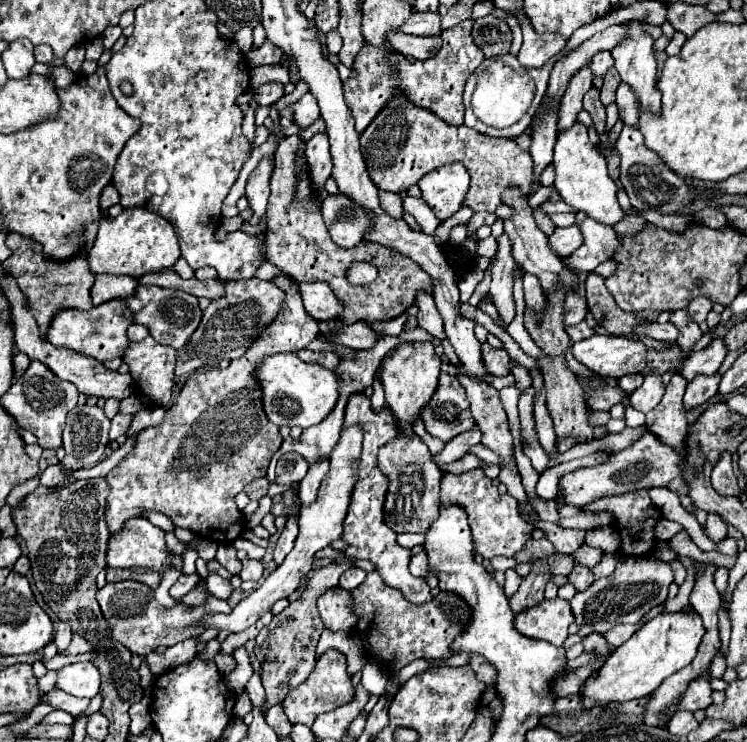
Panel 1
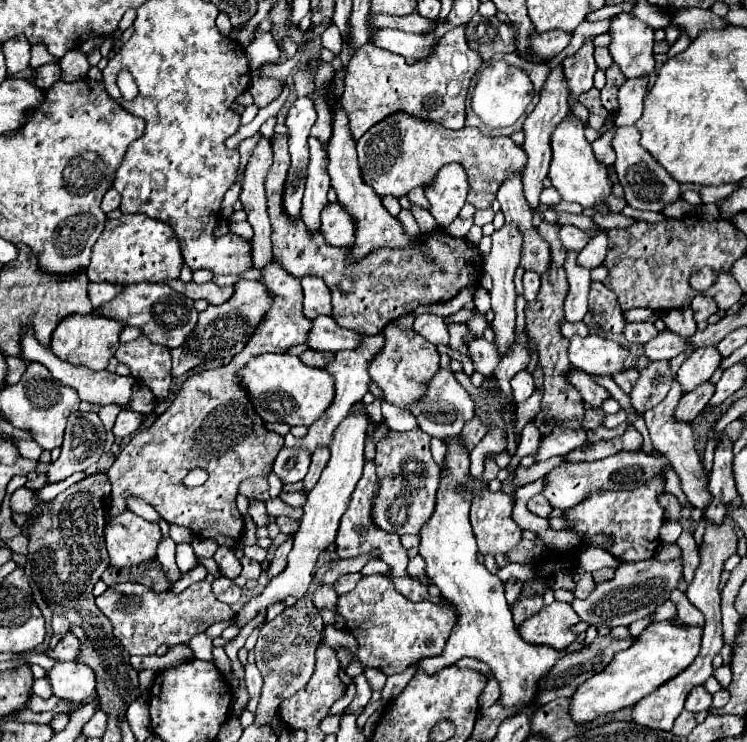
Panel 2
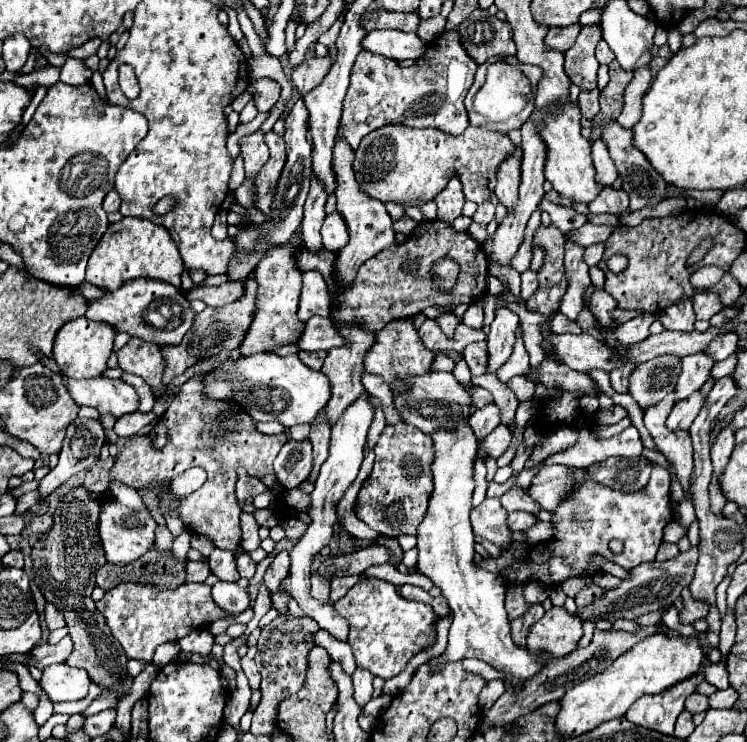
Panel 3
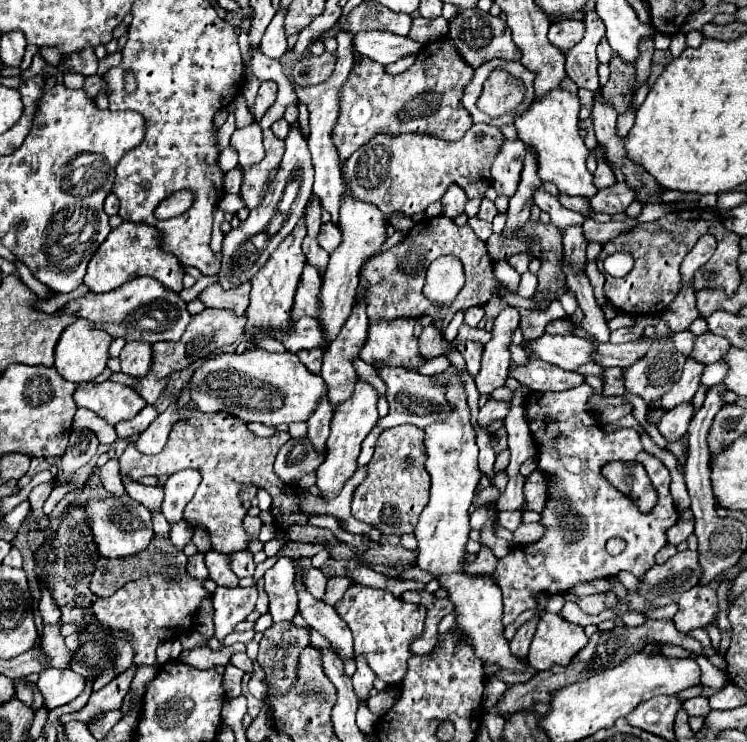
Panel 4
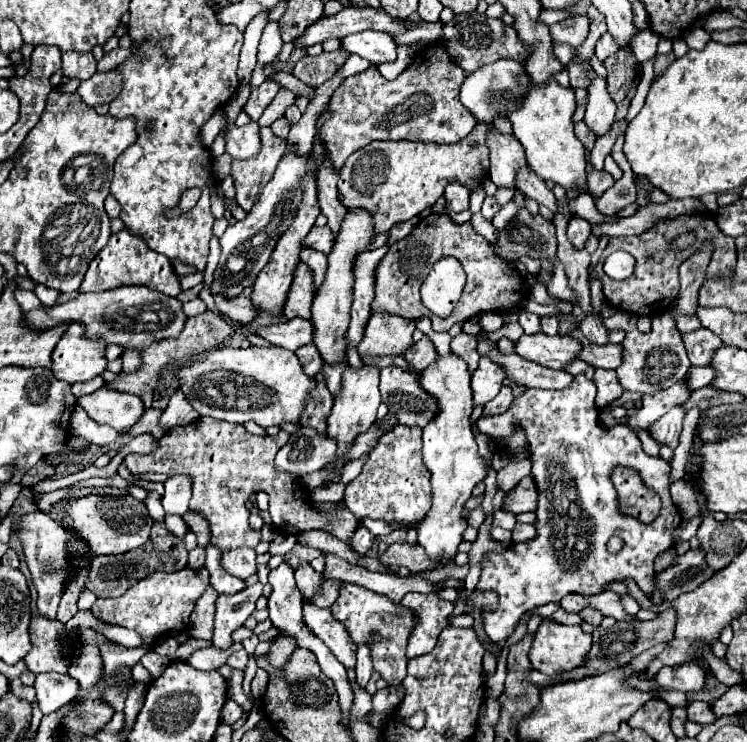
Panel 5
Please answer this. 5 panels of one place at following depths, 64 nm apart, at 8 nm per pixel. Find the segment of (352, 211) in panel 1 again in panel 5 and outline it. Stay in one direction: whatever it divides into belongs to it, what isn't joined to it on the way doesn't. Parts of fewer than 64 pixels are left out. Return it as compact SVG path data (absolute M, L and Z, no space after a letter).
M314 226L310 232L308 232L308 238L302 240L302 246L304 248L314 248L314 250L320 250L324 254L328 254L334 246L334 238L332 238L332 232L326 228L326 226Z

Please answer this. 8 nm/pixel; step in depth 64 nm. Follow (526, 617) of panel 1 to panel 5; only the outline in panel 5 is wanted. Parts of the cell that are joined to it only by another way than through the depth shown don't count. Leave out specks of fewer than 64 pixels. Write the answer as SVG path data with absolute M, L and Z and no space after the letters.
M542 622L534 636L528 658L534 670L542 674L556 674L582 666L590 648L592 634L584 634L578 626Z

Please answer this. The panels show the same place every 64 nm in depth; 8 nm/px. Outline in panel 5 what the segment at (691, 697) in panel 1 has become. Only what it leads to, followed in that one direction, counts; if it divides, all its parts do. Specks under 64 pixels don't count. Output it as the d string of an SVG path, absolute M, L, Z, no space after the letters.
M692 702L692 704L688 704L688 720L696 722L700 726L706 726L706 724L712 724L716 720L716 716L706 702Z

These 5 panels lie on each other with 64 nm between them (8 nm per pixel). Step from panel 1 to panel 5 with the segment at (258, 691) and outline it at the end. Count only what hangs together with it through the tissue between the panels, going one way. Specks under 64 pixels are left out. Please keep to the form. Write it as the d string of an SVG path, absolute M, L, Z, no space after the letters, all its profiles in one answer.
M238 650L238 652L232 652L226 660L226 664L230 668L246 668L246 662L248 662L248 654L246 650Z

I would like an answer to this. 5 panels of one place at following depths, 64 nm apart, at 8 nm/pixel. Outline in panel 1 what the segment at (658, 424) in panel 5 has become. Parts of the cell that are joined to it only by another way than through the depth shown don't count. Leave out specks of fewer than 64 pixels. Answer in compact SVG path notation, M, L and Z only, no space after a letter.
M718 374L702 376L702 378L692 380L692 382L686 386L686 394L684 394L684 410L690 412L690 410L702 406L704 402L708 402L712 396L716 396L718 384L720 384L720 376L718 376Z

